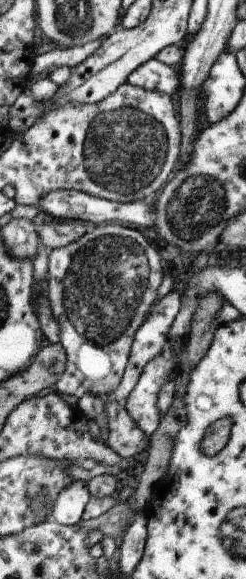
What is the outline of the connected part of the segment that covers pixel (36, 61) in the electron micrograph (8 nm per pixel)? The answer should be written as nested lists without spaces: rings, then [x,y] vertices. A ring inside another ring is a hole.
[[[102,38],[96,41],[90,41],[86,44],[63,49],[62,47],[54,47],[44,53],[36,54],[31,64],[29,81],[34,80],[33,77],[40,77],[44,72],[48,73],[50,70],[57,67],[66,67],[71,69],[83,60],[86,60],[100,44]]]

